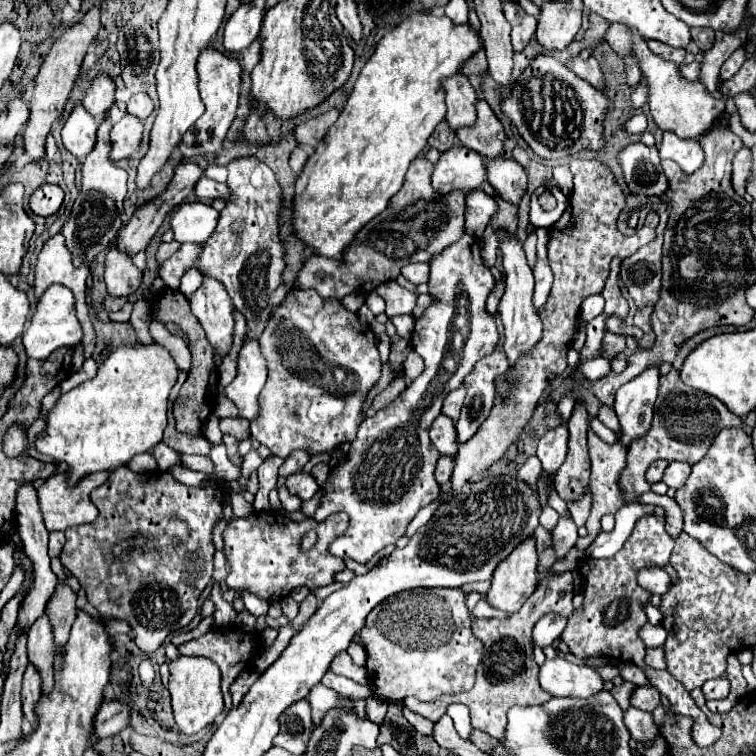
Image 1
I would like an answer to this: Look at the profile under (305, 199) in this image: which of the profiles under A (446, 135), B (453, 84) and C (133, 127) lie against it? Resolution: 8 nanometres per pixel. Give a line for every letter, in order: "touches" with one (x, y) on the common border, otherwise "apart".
A: touches (432, 131)
B: touches (444, 93)
C: apart

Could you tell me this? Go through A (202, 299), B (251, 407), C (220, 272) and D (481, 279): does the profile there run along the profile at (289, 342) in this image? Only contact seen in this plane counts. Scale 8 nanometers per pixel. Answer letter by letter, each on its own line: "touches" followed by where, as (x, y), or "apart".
A: apart
B: touches (264, 383)
C: touches (270, 317)
D: touches (357, 428)

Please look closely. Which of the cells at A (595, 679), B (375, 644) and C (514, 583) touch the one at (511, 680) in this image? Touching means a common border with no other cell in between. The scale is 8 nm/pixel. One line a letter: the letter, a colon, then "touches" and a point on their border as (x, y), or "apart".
A: touches (541, 686)
B: touches (474, 679)
C: touches (528, 597)

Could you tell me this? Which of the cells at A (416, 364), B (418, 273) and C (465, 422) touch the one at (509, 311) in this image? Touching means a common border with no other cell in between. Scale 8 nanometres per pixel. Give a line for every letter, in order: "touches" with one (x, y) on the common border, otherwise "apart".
A: apart
B: apart
C: touches (505, 359)

